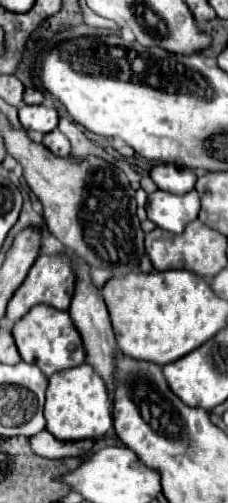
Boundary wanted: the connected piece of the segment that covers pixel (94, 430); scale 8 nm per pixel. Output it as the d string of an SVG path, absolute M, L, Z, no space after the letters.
M84 363L80 367L60 371L50 377L46 389L46 429L60 441L80 441L80 439L100 439L112 433L112 399L110 393L96 375L94 367Z

